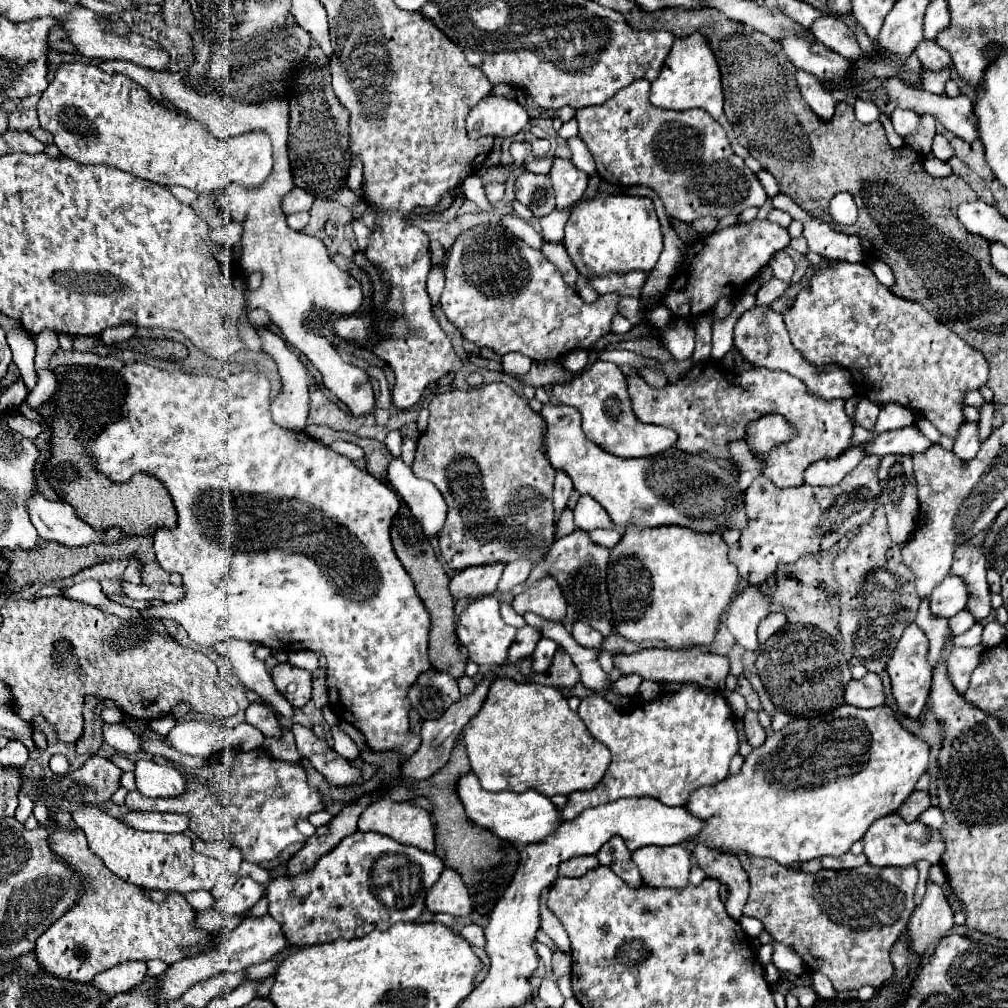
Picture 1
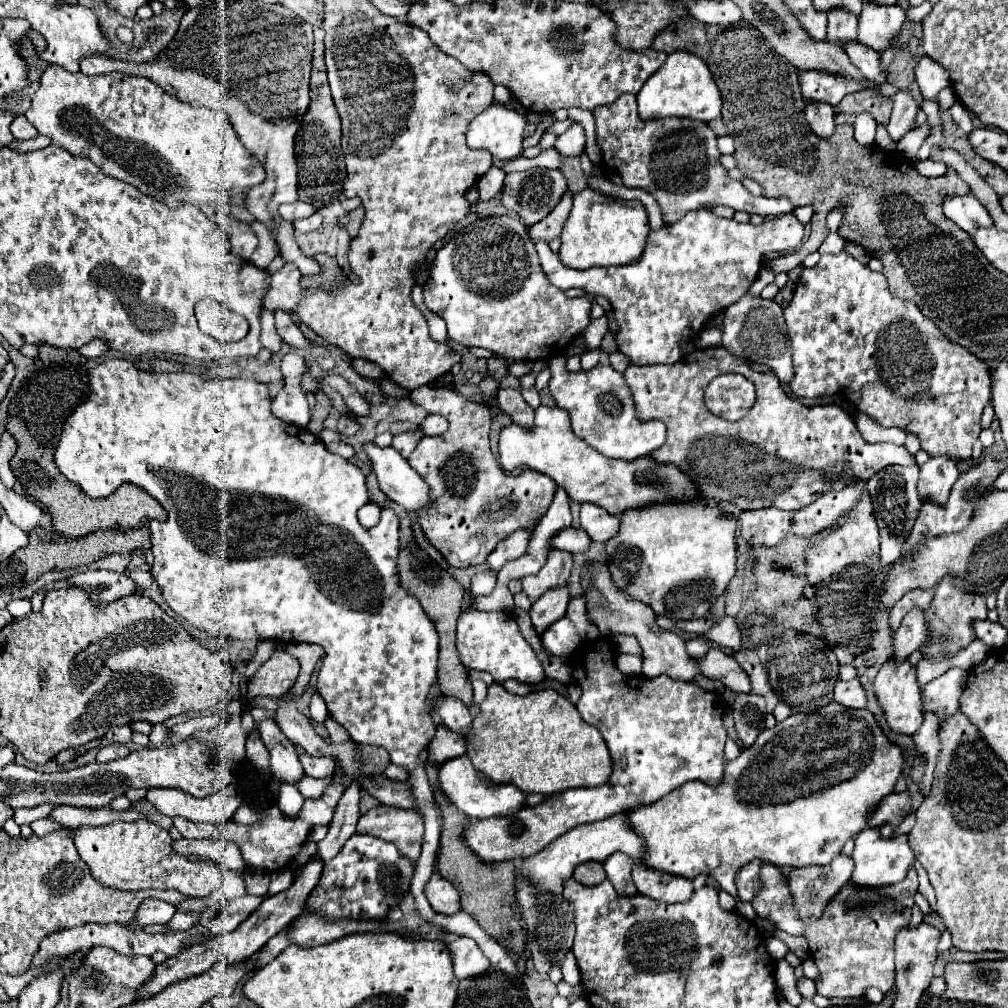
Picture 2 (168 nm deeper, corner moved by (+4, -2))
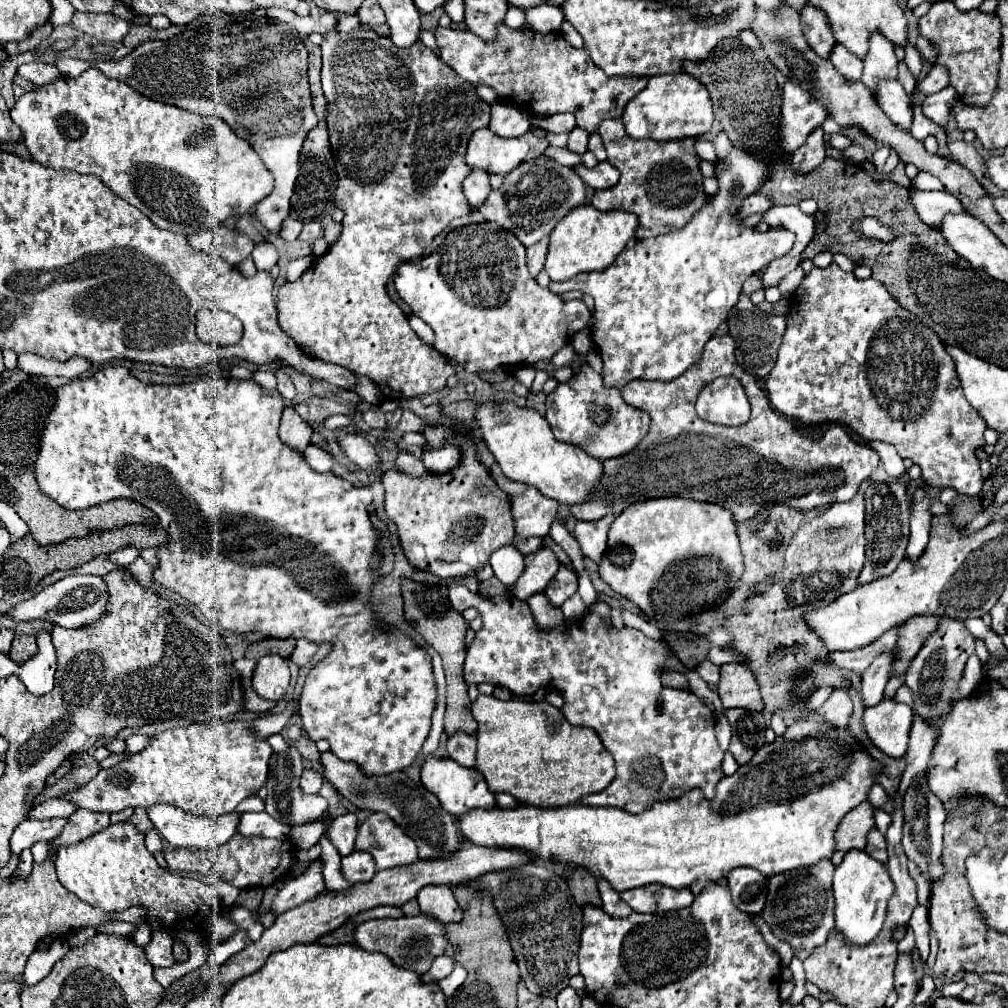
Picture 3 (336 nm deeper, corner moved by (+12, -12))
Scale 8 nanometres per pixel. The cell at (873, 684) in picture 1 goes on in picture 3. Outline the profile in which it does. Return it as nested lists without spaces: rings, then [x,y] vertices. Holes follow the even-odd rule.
[[[835,689],[829,695],[829,699],[817,709],[817,715],[823,717],[825,721],[837,725],[837,727],[845,727],[847,721],[849,721],[851,709],[853,709],[853,705],[851,705],[849,695],[845,691],[841,691],[841,689]]]

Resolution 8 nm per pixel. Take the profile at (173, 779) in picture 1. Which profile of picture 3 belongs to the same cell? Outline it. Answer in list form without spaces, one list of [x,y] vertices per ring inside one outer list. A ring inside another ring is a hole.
[[[153,805],[151,809],[147,809],[147,815],[153,823],[153,827],[173,845],[179,849],[191,849],[191,851],[205,851],[205,849],[215,849],[223,843],[227,843],[235,833],[237,833],[237,825],[239,825],[239,817],[241,813],[227,813],[221,817],[195,817],[191,813],[183,813],[181,809],[175,809],[173,805]]]

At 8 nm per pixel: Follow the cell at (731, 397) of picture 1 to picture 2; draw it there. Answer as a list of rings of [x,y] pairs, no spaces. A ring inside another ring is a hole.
[[[723,347],[695,349],[687,353],[681,361],[673,365],[629,365],[623,373],[635,403],[637,419],[661,419],[667,425],[667,441],[655,453],[651,453],[661,463],[677,463],[683,473],[703,491],[705,497],[721,501],[735,501],[739,509],[759,509],[759,507],[779,507],[779,509],[799,509],[813,501],[813,495],[845,487],[851,479],[867,481],[871,475],[887,465],[915,465],[915,455],[911,455],[903,445],[893,443],[867,443],[855,427],[855,421],[839,405],[801,405],[799,399],[789,397],[773,371],[757,373],[745,365],[743,359],[731,355]],[[725,373],[745,375],[755,385],[755,405],[749,413],[735,421],[723,421],[705,407],[705,389],[717,377]]]

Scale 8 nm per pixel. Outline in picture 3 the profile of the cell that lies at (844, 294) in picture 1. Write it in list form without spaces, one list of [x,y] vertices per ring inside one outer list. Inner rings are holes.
[[[831,263],[825,269],[813,267],[805,275],[805,279],[801,281],[801,285],[797,287],[797,291],[791,297],[791,311],[789,311],[789,319],[787,319],[787,331],[783,335],[781,347],[777,351],[775,367],[769,373],[765,387],[767,387],[767,393],[769,393],[771,407],[777,413],[781,413],[781,415],[791,417],[793,421],[797,421],[797,425],[803,425],[803,427],[809,427],[809,429],[817,431],[817,429],[821,429],[823,425],[829,425],[829,423],[843,423],[849,429],[853,429],[855,433],[859,433],[863,439],[867,439],[867,441],[883,441],[883,443],[895,445],[897,447],[897,453],[901,457],[909,457],[915,465],[921,467],[921,479],[923,479],[925,485],[929,485],[929,487],[951,487],[957,493],[963,493],[963,495],[969,495],[969,497],[975,497],[975,495],[981,493],[981,487],[985,483],[985,477],[981,475],[979,459],[977,459],[975,451],[977,449],[983,449],[987,445],[985,443],[985,437],[983,437],[983,433],[987,429],[985,419],[963,397],[963,389],[961,389],[959,377],[955,373],[955,363],[947,355],[947,351],[945,351],[941,339],[935,335],[935,331],[927,329],[927,325],[921,325],[921,321],[915,315],[911,317],[911,311],[903,309],[887,293],[887,289],[883,285],[879,285],[877,281],[873,281],[873,279],[863,279],[861,281],[853,273],[841,271],[837,263]]]

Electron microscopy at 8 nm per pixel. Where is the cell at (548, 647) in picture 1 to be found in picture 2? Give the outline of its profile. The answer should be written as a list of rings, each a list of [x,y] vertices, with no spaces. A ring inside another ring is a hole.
[[[567,617],[551,625],[541,635],[541,641],[551,655],[559,655],[559,657],[571,657],[573,651],[577,649],[577,643],[581,643],[579,635],[575,635],[575,627],[571,627],[571,621]]]

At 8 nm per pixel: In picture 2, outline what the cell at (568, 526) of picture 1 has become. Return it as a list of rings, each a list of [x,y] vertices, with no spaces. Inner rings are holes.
[[[567,527],[565,531],[559,531],[555,539],[551,539],[551,545],[555,549],[569,553],[585,553],[591,547],[591,543],[593,543],[591,537],[583,529],[575,529],[575,527]]]

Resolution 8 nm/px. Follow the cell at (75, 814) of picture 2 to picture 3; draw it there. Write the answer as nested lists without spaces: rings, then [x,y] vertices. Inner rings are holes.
[[[25,819],[21,821],[13,835],[11,835],[11,853],[19,857],[23,849],[33,847],[37,841],[51,841],[55,839],[63,827],[67,825],[67,819]]]

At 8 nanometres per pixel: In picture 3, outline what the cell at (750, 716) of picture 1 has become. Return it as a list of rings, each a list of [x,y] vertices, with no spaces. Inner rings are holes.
[[[725,709],[725,715],[733,729],[729,751],[739,765],[745,765],[765,745],[765,719],[761,713],[747,709]]]

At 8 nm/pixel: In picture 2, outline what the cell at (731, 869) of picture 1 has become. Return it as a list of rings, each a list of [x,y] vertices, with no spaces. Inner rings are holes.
[[[751,861],[743,865],[735,875],[737,895],[741,901],[751,901],[759,891],[759,865],[761,861]]]

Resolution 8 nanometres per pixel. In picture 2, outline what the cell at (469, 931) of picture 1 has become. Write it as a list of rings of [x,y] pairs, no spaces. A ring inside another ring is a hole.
[[[459,937],[449,943],[449,951],[453,955],[453,971],[459,980],[483,975],[489,969],[489,959],[469,937]]]

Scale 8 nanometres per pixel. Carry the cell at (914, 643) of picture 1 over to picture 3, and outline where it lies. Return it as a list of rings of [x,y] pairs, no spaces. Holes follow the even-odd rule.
[[[883,699],[879,705],[865,709],[863,715],[863,729],[871,743],[893,759],[901,759],[905,755],[911,723],[911,707],[893,699]]]

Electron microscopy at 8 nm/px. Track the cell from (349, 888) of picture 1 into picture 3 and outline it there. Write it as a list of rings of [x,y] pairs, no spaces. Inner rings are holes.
[[[357,851],[341,859],[341,871],[351,885],[361,881],[371,881],[371,877],[375,875],[375,861],[369,853]]]

